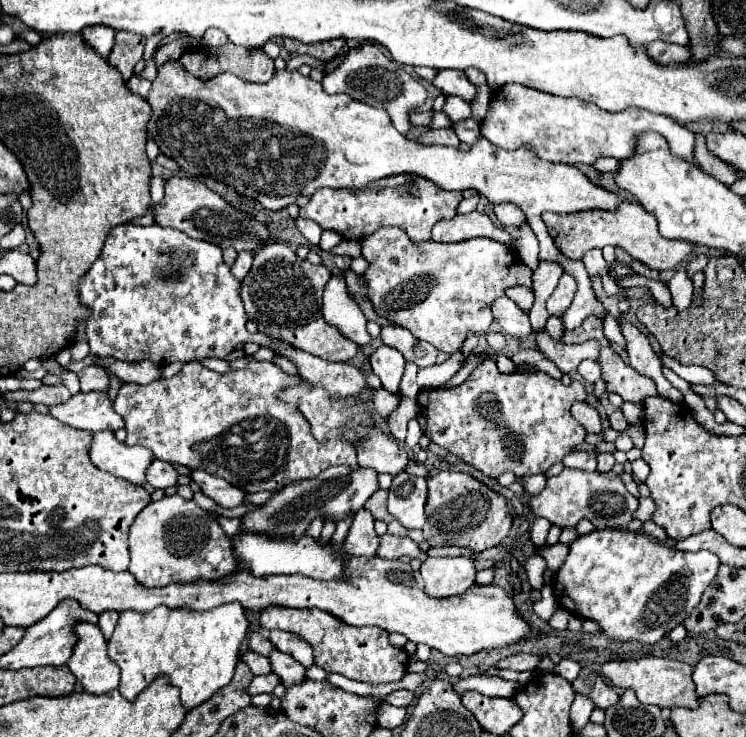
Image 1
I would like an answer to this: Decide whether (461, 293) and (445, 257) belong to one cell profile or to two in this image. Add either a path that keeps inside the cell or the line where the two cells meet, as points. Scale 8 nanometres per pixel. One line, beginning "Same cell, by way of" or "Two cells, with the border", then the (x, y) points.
Same cell, by way of (438, 275)

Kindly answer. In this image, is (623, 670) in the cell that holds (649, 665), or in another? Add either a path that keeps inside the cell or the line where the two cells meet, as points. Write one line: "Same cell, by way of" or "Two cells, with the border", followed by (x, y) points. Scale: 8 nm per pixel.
Same cell, by way of (636, 669)

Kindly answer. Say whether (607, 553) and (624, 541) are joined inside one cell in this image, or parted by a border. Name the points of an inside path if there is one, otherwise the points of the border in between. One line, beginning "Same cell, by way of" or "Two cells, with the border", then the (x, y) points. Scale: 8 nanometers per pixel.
Same cell, by way of (607, 554), (623, 561)

